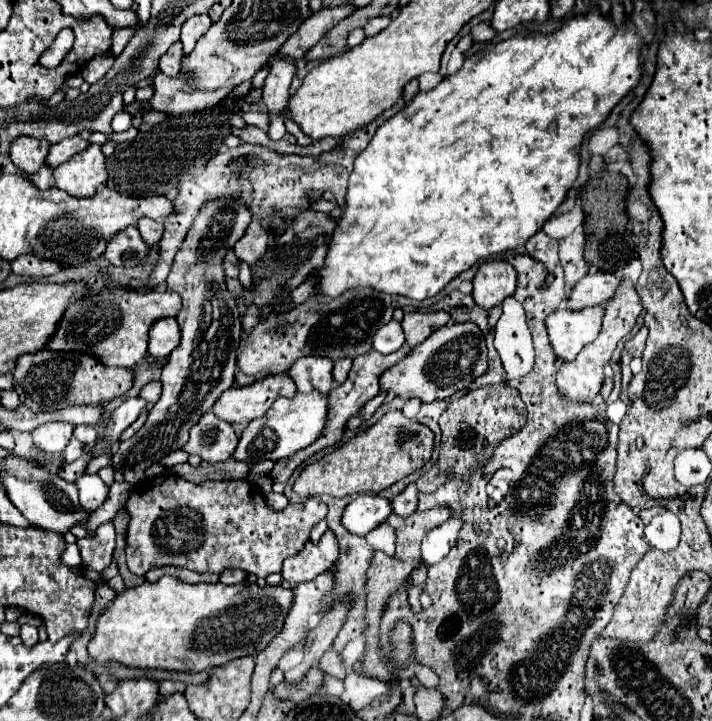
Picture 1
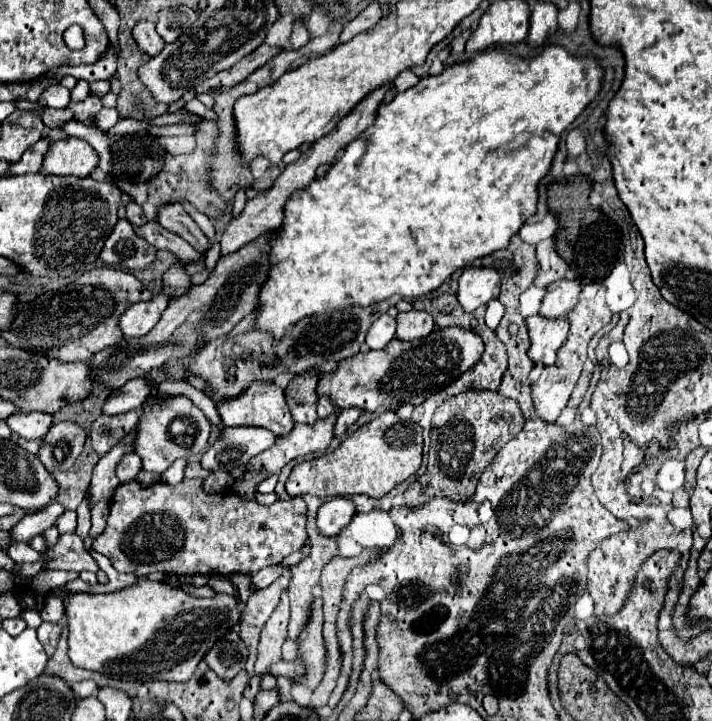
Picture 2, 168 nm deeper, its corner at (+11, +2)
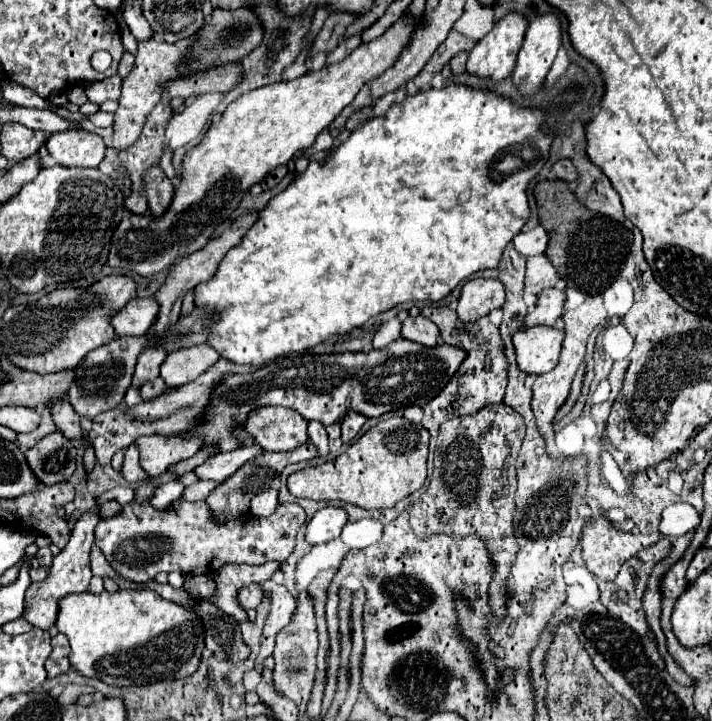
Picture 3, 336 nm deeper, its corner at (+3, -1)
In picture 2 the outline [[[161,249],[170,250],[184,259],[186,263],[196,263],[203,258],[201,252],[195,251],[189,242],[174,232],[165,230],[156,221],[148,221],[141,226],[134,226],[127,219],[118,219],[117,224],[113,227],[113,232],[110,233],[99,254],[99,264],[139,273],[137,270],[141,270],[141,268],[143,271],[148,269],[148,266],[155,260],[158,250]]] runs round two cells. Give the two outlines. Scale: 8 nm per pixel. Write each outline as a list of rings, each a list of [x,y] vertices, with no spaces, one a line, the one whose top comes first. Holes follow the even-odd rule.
[[[118,219],[117,224],[113,227],[113,232],[105,241],[105,245],[99,254],[99,264],[108,267],[116,267],[118,269],[126,269],[126,271],[139,273],[137,270],[146,271],[157,255],[158,250],[138,233],[134,231],[133,225],[127,219]]]
[[[148,221],[141,226],[134,226],[134,231],[138,236],[147,240],[157,250],[165,249],[175,253],[178,257],[184,259],[186,263],[196,263],[202,259],[201,252],[195,251],[195,248],[178,236],[174,232],[169,232],[162,228],[156,221]]]

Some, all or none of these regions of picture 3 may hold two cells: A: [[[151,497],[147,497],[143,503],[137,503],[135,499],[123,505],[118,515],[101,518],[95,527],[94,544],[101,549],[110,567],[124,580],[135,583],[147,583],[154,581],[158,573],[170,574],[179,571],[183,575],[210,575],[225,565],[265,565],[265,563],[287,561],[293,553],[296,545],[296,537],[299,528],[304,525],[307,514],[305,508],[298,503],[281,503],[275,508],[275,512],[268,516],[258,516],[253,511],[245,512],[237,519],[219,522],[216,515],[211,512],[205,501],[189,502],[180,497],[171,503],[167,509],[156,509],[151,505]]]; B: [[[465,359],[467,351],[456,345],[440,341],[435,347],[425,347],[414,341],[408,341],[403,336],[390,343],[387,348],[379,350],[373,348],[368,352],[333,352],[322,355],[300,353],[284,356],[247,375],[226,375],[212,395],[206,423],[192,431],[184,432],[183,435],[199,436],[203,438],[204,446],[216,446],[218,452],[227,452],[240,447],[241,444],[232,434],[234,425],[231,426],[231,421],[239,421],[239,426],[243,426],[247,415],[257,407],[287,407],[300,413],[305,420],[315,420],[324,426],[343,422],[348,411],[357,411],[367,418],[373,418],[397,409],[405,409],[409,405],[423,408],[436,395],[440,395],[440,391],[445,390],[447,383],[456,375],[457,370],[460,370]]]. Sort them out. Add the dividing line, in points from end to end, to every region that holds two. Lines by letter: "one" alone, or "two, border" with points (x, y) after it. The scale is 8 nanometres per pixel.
A: one
B: one

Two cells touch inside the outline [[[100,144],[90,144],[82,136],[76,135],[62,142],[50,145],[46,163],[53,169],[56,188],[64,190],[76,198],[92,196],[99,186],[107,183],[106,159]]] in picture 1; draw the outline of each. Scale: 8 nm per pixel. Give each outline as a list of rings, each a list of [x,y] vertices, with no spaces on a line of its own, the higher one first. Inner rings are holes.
[[[80,135],[64,139],[62,142],[54,143],[54,145],[50,145],[48,151],[46,159],[47,166],[52,167],[52,169],[57,168],[58,165],[63,164],[63,162],[75,156],[75,154],[86,150],[88,146],[91,146],[90,142],[84,140]]]
[[[91,144],[86,150],[80,151],[79,154],[75,154],[63,164],[53,168],[53,177],[55,178],[56,188],[64,190],[68,194],[76,198],[88,198],[92,196],[99,186],[103,186],[107,183],[108,174],[106,171],[106,159],[104,157],[102,147],[100,144]]]

